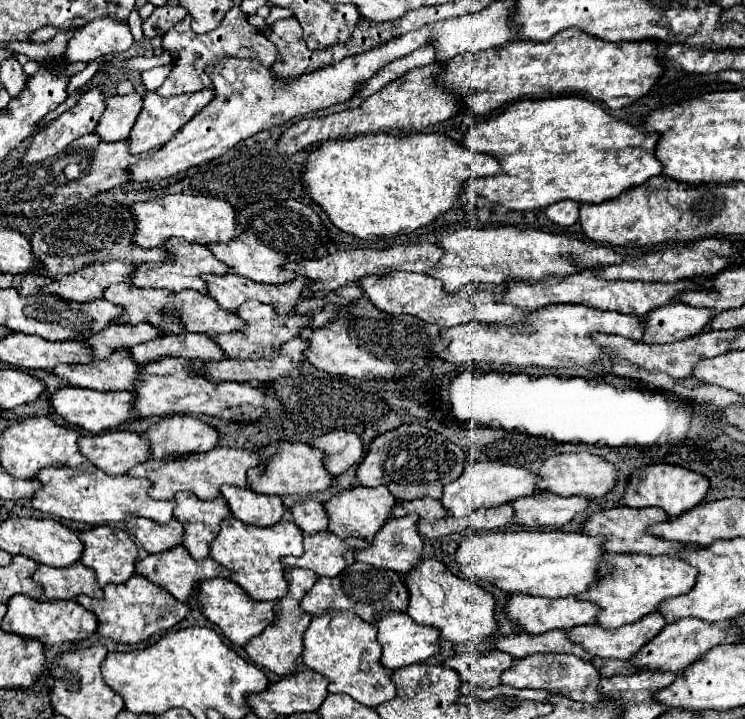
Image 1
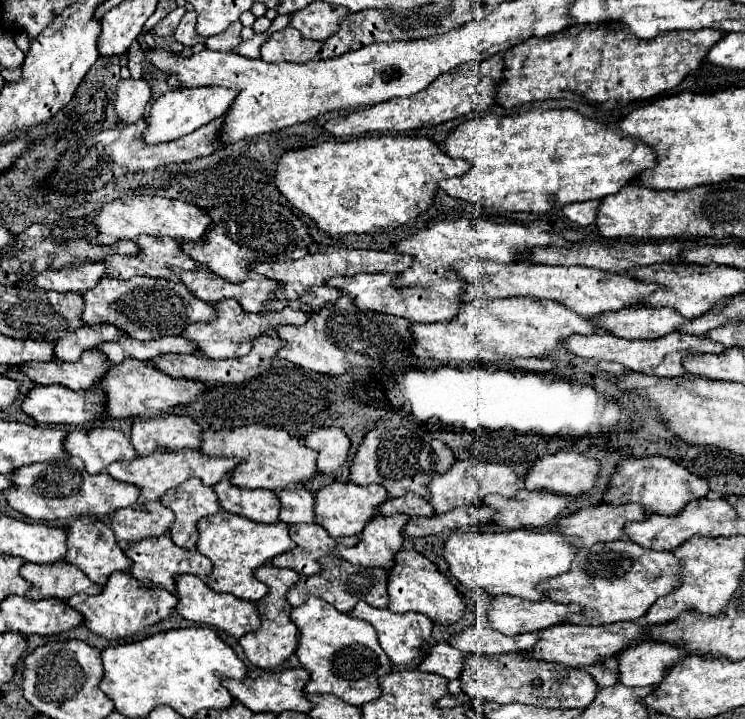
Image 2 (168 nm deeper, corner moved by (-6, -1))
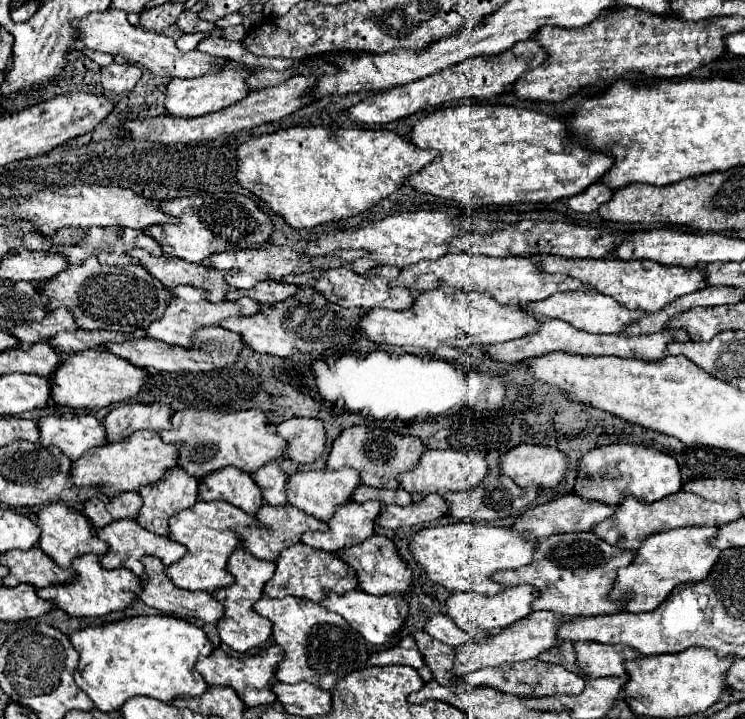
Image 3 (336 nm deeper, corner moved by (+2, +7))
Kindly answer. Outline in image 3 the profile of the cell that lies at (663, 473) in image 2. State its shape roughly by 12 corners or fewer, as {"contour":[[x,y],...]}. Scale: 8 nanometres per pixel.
{"contour":[[635,444],[593,448],[575,494],[617,506],[679,492],[675,458]]}

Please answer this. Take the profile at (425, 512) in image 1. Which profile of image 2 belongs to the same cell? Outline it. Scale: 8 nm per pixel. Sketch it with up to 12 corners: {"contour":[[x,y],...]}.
{"contour":[[417,494],[387,498],[379,508],[383,516],[407,514],[431,518],[431,502]]}

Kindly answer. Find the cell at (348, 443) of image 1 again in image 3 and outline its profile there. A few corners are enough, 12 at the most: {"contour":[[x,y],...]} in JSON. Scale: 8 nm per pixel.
{"contour":[[315,418],[277,426],[283,456],[315,462],[325,450],[325,428]]}

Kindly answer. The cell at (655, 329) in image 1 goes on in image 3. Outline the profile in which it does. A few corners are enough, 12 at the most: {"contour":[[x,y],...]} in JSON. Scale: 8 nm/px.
{"contour":[[595,290],[527,302],[533,316],[559,318],[577,330],[617,334],[639,320]]}

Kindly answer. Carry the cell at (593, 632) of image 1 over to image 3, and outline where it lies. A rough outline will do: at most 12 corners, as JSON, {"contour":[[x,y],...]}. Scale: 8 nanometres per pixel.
{"contour":[[531,612],[455,648],[455,676],[523,662],[559,644],[553,612]]}

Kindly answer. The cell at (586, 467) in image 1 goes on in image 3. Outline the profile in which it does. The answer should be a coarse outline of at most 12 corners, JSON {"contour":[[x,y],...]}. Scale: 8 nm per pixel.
{"contour":[[519,444],[499,470],[521,488],[555,488],[569,468],[557,448]]}

